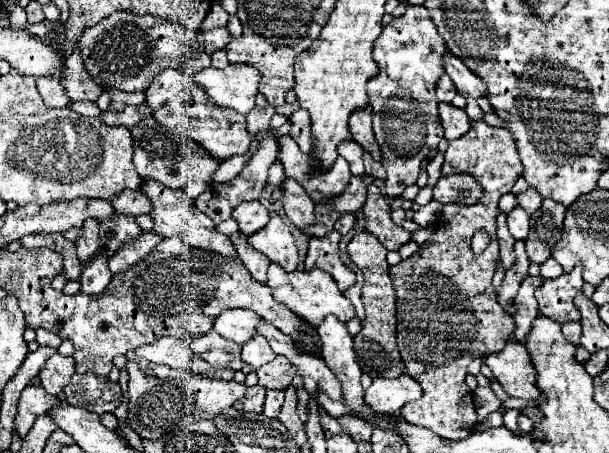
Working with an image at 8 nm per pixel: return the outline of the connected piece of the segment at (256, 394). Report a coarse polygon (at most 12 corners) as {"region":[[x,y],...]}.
{"region":[[247,387],[241,411],[263,413],[265,387]]}

